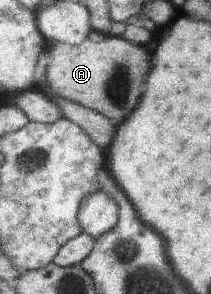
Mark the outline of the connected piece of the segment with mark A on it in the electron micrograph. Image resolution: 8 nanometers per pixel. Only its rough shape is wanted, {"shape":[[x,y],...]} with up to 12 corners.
{"shape":[[114,35],[49,43],[46,87],[116,124],[152,69]]}

